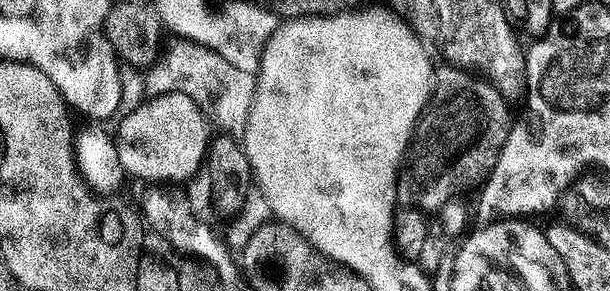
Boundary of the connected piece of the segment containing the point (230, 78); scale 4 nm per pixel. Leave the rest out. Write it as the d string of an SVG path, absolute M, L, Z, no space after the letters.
M176 38L167 43L166 59L157 59L145 71L144 90L147 97L168 93L180 93L192 102L193 107L203 113L208 122L221 133L233 138L244 135L246 118L249 117L250 102L256 89L255 75L238 70L220 54L192 40Z

